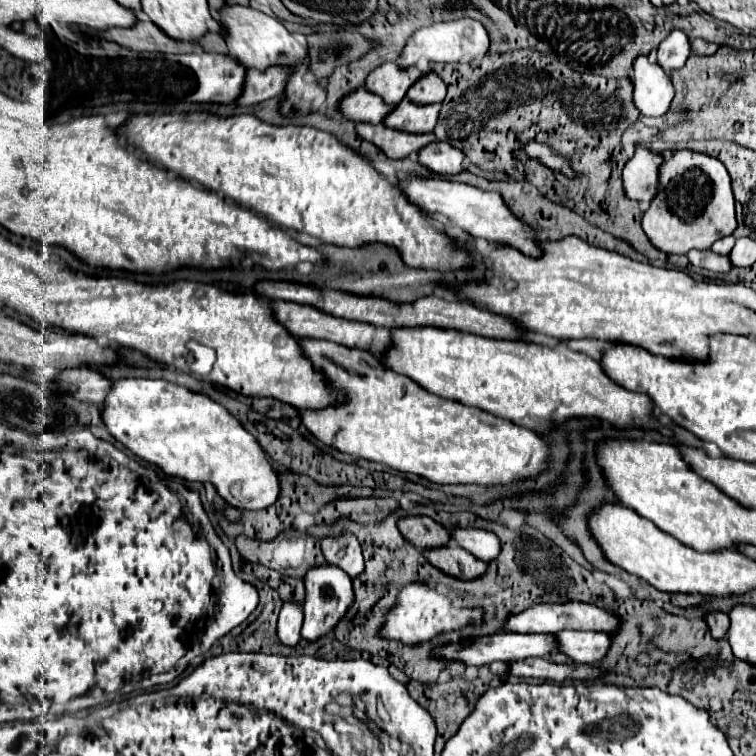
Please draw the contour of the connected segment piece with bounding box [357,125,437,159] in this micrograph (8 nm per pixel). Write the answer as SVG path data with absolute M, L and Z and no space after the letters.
M357 125L357 133L365 141L371 141L373 145L377 145L391 159L403 159L409 153L415 153L437 139L435 133L415 135L415 133L405 133L397 129L387 129L385 125Z

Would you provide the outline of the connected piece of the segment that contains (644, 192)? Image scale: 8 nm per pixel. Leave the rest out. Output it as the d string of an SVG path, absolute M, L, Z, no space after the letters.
M637 147L635 155L623 167L623 191L629 199L641 203L645 209L657 193L657 169L663 163L659 153L653 153L645 147Z

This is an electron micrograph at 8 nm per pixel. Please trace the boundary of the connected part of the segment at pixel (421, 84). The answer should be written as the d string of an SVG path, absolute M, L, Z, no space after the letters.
M427 73L425 77L421 77L417 83L411 85L411 89L407 91L407 99L411 103L419 103L419 105L429 105L429 103L441 103L445 97L447 89L443 85L443 81L435 75L435 73Z

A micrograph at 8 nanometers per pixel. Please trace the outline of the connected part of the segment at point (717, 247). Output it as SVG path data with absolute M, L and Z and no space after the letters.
M727 235L727 237L721 237L719 241L715 241L711 245L711 251L721 253L721 255L729 255L731 249L733 249L733 245L735 245L735 237L733 235Z

